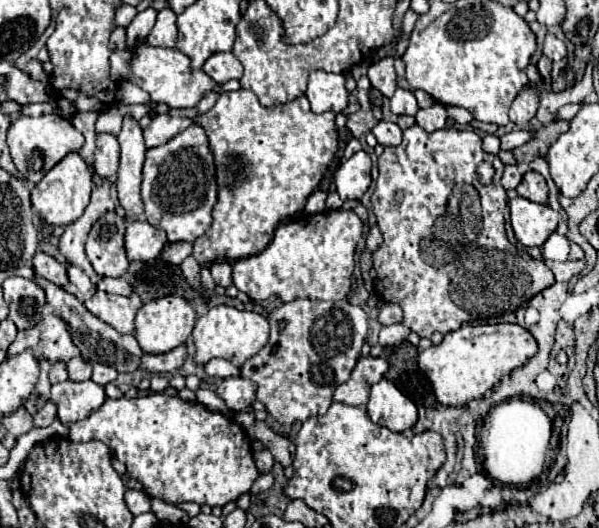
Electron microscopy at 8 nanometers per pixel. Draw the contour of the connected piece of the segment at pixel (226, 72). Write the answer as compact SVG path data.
M214 53L210 59L206 59L202 69L220 85L242 77L242 63L232 53Z

